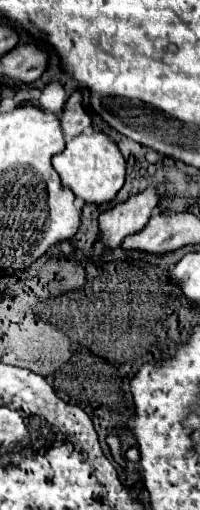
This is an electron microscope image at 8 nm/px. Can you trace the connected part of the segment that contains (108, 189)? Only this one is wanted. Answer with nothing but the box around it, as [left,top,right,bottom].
[52,132,126,204]

